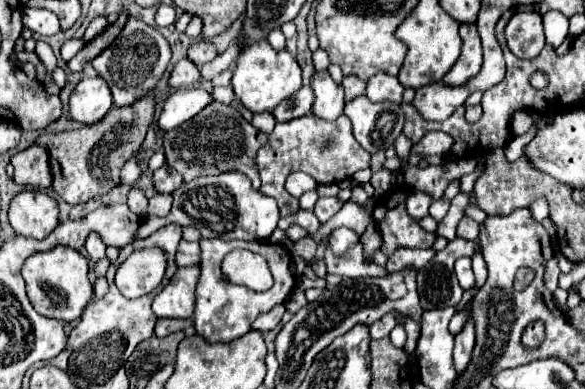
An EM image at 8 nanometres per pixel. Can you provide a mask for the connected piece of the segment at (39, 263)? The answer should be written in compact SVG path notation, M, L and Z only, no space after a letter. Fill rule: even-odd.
M56 246L54 250L30 256L24 264L22 276L26 280L28 298L34 304L36 312L60 322L78 320L86 304L94 296L92 282L88 280L88 258L84 258L78 250L66 246Z

